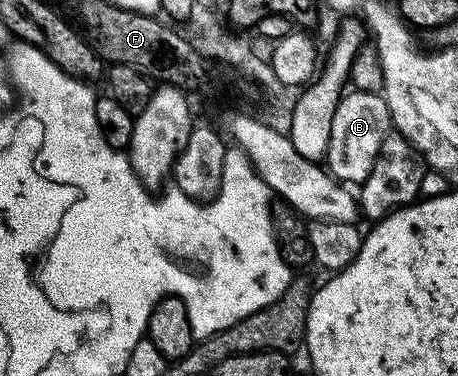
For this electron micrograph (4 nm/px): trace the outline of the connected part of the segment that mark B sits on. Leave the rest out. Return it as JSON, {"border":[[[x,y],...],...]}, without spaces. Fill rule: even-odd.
{"border":[[[356,90],[345,93],[337,104],[330,129],[326,169],[341,184],[361,184],[370,176],[383,138],[390,134],[390,121],[383,93]]]}

